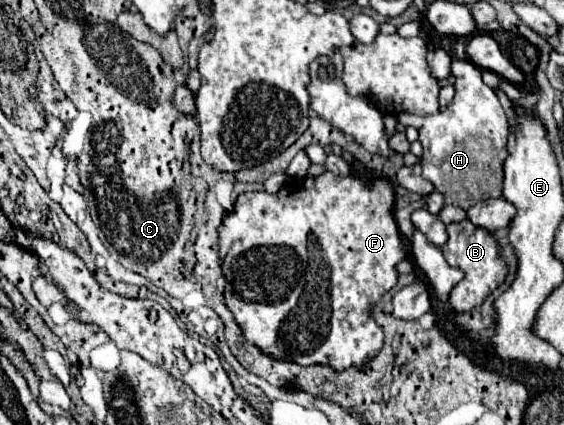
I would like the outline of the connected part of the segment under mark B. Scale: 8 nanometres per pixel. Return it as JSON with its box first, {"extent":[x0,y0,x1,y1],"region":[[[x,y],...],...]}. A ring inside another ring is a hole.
{"extent":[442,221,508,313],"region":[[[470,221],[450,223],[446,231],[448,231],[448,241],[442,247],[442,253],[450,267],[460,267],[460,271],[464,271],[464,279],[450,293],[450,305],[458,313],[472,311],[474,307],[480,307],[482,301],[504,281],[508,267],[500,259],[498,243],[490,231],[474,227]]]}

